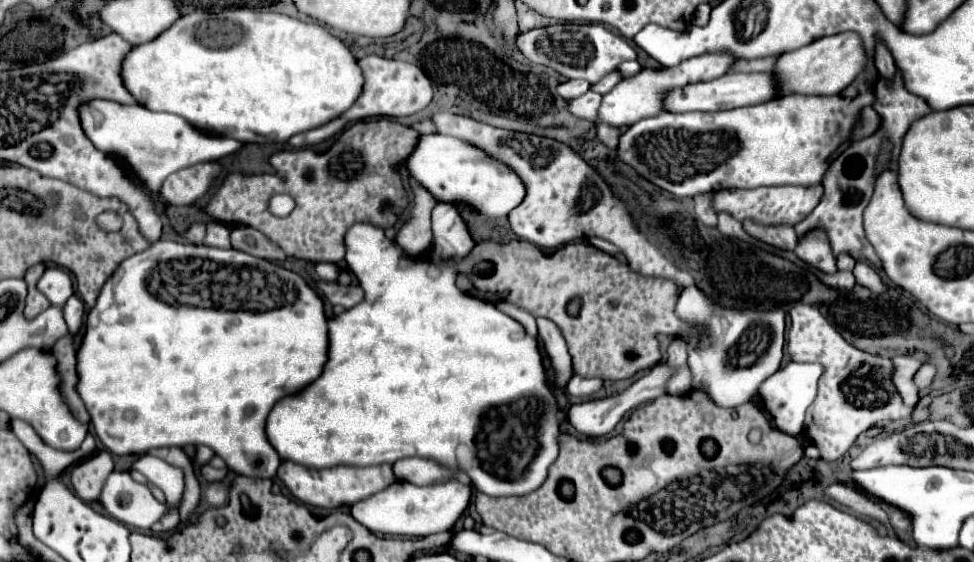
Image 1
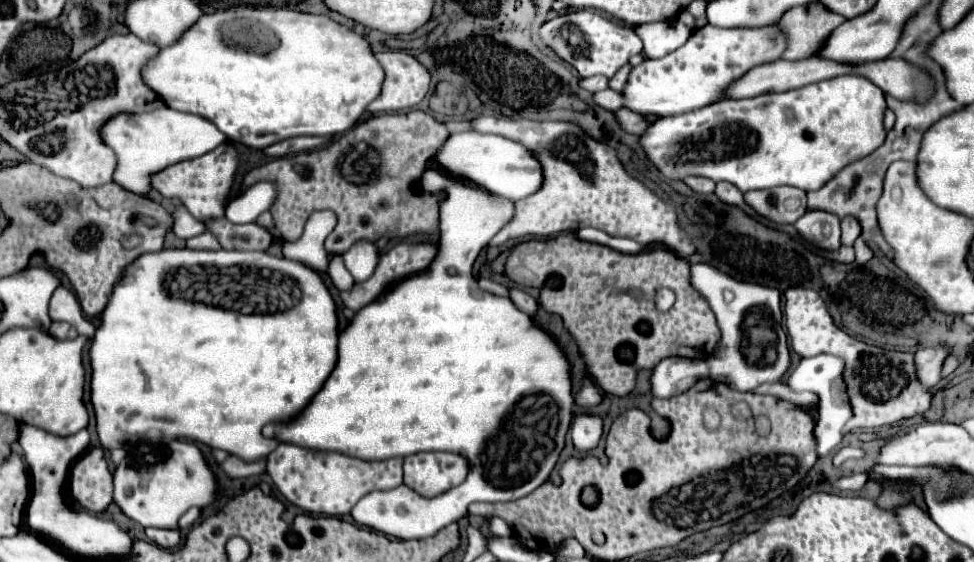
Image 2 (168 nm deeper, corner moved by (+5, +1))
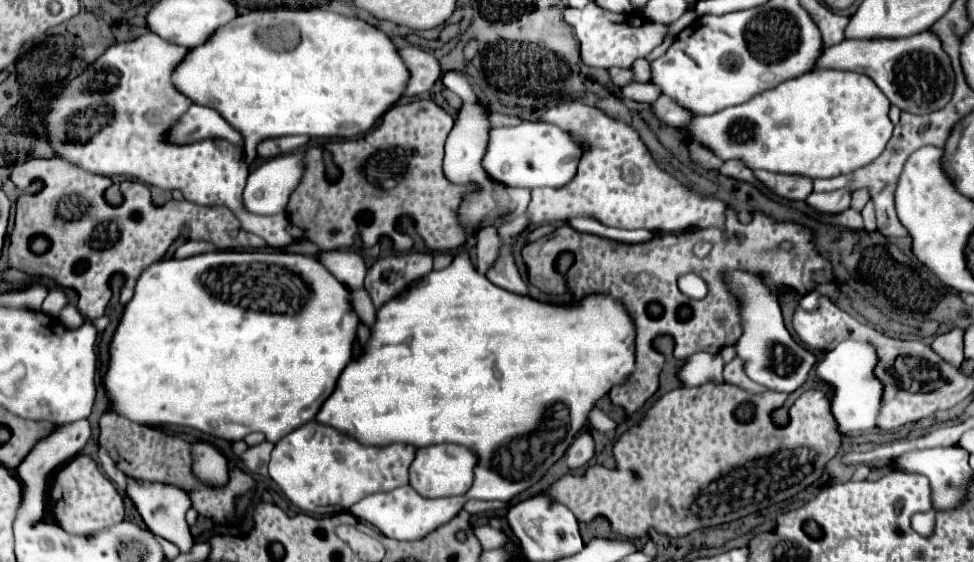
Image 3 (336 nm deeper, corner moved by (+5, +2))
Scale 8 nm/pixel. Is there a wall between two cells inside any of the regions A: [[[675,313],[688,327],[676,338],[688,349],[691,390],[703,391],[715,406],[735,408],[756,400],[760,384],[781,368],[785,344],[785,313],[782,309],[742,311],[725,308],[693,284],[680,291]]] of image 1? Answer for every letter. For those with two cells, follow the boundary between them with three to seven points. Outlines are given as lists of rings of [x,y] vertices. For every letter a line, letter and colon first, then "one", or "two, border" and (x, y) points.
A: one

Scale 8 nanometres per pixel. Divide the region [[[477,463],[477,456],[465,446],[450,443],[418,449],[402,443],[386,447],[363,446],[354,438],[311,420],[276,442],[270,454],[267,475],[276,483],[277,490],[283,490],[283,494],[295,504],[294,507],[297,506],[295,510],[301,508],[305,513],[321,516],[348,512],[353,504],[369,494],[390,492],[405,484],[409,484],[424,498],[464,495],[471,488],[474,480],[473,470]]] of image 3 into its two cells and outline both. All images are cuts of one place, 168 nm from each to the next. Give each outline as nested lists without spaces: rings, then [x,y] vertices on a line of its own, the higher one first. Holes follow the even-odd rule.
[[[311,420],[276,442],[270,454],[267,475],[276,483],[277,490],[283,490],[283,494],[295,504],[294,507],[297,506],[295,510],[301,508],[314,516],[334,515],[350,511],[353,504],[369,494],[390,492],[407,485],[409,467],[415,454],[416,447],[402,443],[386,447],[363,446],[354,438]]]
[[[444,443],[418,448],[409,467],[408,484],[424,498],[464,495],[471,488],[477,463],[477,456],[465,446]]]

